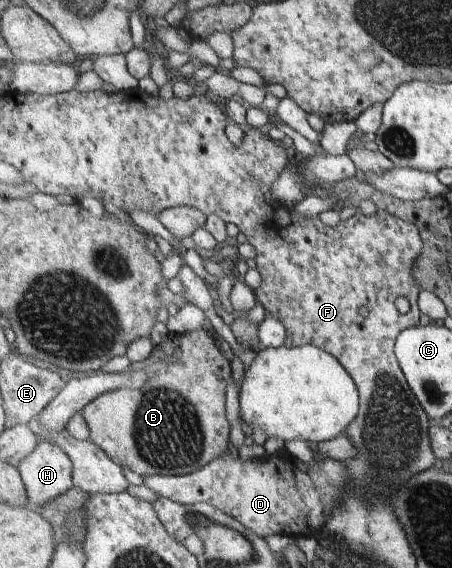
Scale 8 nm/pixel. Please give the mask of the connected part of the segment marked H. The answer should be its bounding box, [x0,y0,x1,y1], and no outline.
[18,441,74,509]

